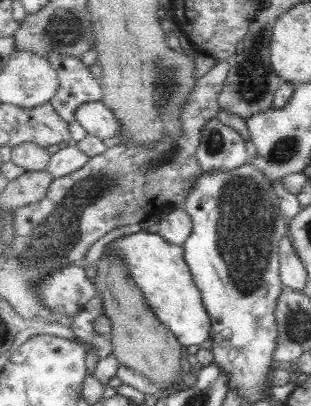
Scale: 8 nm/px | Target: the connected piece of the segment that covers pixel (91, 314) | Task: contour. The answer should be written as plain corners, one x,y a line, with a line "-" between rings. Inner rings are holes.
99,294
86,304
85,310
71,319
71,329
78,342
89,344
90,348
97,349
99,359
113,355
109,336
101,335
94,327
94,322
99,316
105,315
103,299

